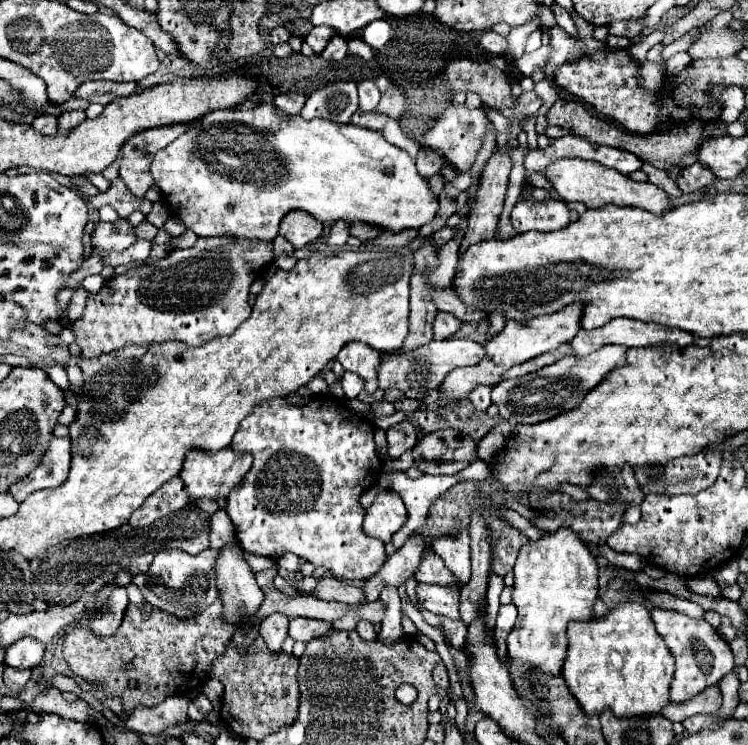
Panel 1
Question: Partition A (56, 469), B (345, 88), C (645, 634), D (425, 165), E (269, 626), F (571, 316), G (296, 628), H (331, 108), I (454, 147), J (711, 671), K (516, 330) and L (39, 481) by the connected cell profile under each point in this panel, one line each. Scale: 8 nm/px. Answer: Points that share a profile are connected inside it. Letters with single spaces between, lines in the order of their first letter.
A L
B H
C
D
E
F K
G
I
J

